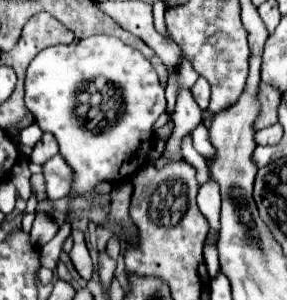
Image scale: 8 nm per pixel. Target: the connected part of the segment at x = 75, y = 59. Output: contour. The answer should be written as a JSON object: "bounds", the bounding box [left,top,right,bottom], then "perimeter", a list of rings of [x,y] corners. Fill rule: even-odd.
{"bounds":[25,35,165,199],"perimeter":[[[93,35],[69,45],[47,47],[33,59],[25,77],[25,105],[35,115],[37,125],[55,135],[61,155],[73,169],[73,191],[95,199],[93,189],[99,181],[121,181],[125,175],[133,175],[147,161],[153,147],[153,123],[165,113],[165,91],[153,65],[137,49],[109,35]],[[97,77],[103,77],[109,89],[97,91],[91,99],[79,99],[79,95],[85,93],[87,83],[93,83]]]}

